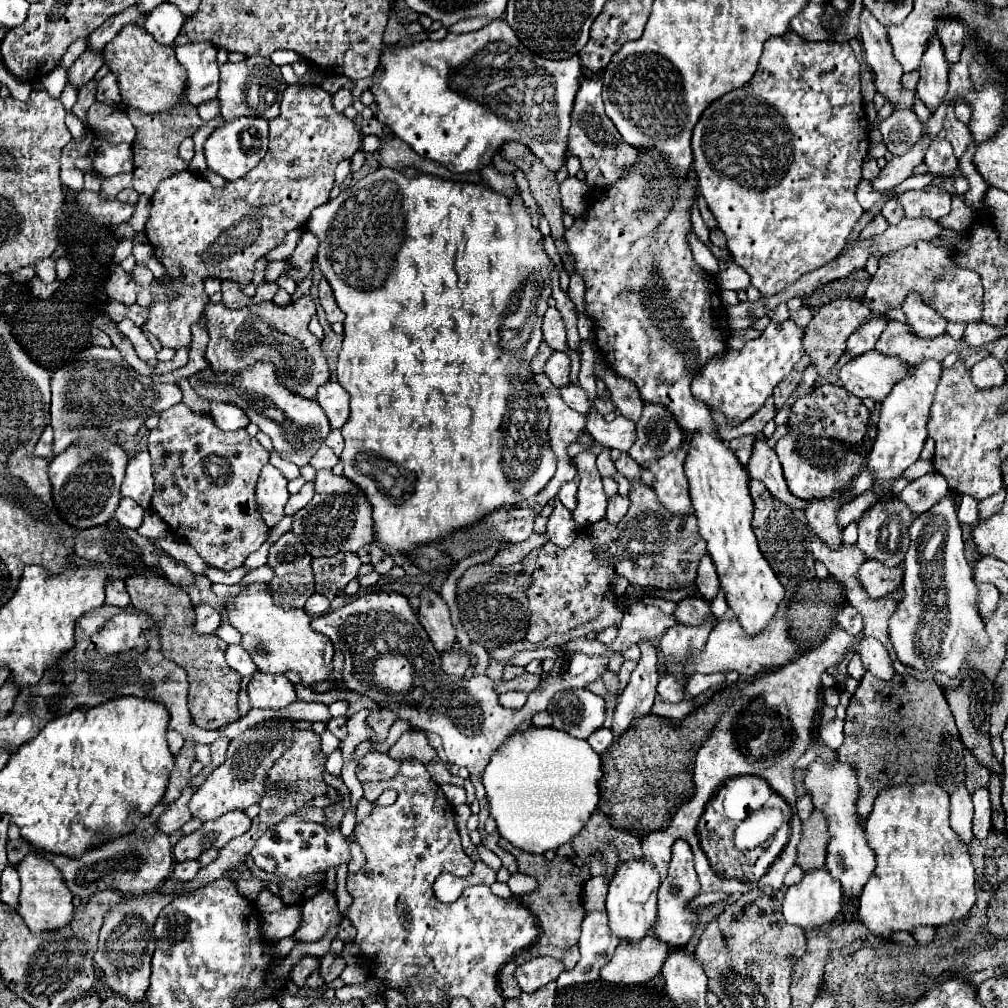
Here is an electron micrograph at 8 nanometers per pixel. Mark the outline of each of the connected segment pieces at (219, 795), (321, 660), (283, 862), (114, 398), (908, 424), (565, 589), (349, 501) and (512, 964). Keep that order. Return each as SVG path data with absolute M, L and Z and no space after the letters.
M270 719L262 721L250 729L246 729L240 737L230 741L226 761L208 775L208 779L200 785L200 789L190 799L192 815L208 821L216 819L234 809L246 809L252 803L258 803L266 793L266 777L272 765L282 757L284 751L292 747L292 737L300 731L292 719Z
M250 583L240 589L226 603L230 625L242 635L240 645L248 651L262 673L298 671L302 685L312 687L318 681L330 681L332 671L332 643L326 635L312 631L310 617L304 609L286 609L276 603L268 583Z
M294 815L286 817L274 831L264 833L258 839L258 847L252 849L252 857L258 861L258 867L274 875L286 875L290 879L304 877L314 871L326 871L328 867L338 867L340 863L350 861L348 843L340 831L326 831L318 823L300 821Z
M90 347L64 369L52 373L52 427L54 427L54 455L46 459L48 463L60 455L72 443L72 431L68 425L96 425L110 427L114 433L134 435L138 427L152 413L162 413L172 405L182 401L182 391L170 383L152 383L150 377L136 373L130 365L124 363L116 347Z
M926 359L910 369L906 377L902 377L890 391L890 395L880 405L880 421L878 435L872 445L872 453L866 461L866 467L876 473L876 485L886 485L888 481L902 475L906 467L918 461L924 441L928 437L926 423L930 417L930 407L936 395L936 387L942 375L942 363Z
M622 453L620 459L616 461L616 469L632 485L630 495L628 495L630 509L616 527L608 525L606 521L598 521L598 523L584 527L570 547L562 549L554 543L546 543L538 551L536 569L532 571L532 583L526 589L528 609L530 609L530 625L526 631L526 639L530 643L540 643L552 633L566 633L568 629L578 627L578 625L590 621L592 617L596 617L600 611L602 597L606 597L610 593L610 581L616 575L624 575L632 585L638 585L638 587L682 591L682 589L688 589L694 585L698 561L706 553L706 543L698 535L696 515L694 513L688 513L688 515L668 513L668 509L658 501L654 489L642 483L638 467L640 465L636 465L636 461L632 461L632 457L628 457L628 453Z
M330 469L316 473L316 493L312 501L296 513L292 531L304 541L312 557L336 555L338 551L358 551L374 541L372 505L366 493L344 475L334 475Z
M504 839L498 841L500 847L504 847L508 853L512 853L518 861L518 873L526 873L526 875L532 875L536 877L538 881L538 887L524 895L522 897L522 903L530 909L530 913L538 919L538 927L540 927L540 937L534 945L530 945L526 951L518 953L512 961L508 961L504 965L504 969L500 971L500 977L498 977L498 983L500 983L500 989L502 989L502 997L504 999L516 999L520 997L520 989L516 985L516 979L514 979L514 969L528 961L530 957L540 957L540 955L552 955L556 959L562 959L562 955L566 953L566 949L570 949L578 937L580 937L580 923L586 915L584 907L582 907L582 889L584 889L584 883L590 879L590 871L588 867L576 867L574 863L562 859L562 857L554 857L552 861L548 861L544 855L532 855L532 853L524 853L522 849L516 849L514 845L508 845Z

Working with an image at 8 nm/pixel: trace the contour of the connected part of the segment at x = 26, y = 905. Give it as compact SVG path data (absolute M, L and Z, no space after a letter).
M28 853L20 863L18 863L18 875L22 881L22 891L20 891L20 901L18 901L18 913L28 925L32 933L38 931L52 931L68 925L72 921L72 893L68 885L64 883L64 877L60 869L56 869L48 859L40 857L38 853Z

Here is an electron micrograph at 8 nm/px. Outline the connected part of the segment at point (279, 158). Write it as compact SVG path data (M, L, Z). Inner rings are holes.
M290 85L290 87L284 91L284 99L282 99L282 105L280 105L280 115L274 117L274 119L270 119L270 145L268 145L268 153L266 153L266 157L260 161L260 165L256 165L256 169L252 169L250 173L246 173L246 175L240 177L238 181L226 183L222 189L212 187L204 177L192 175L190 171L180 171L180 173L174 173L174 175L170 175L170 177L166 177L164 181L160 181L156 193L154 193L152 199L150 199L152 209L150 209L150 219L148 219L148 223L146 223L146 237L148 237L148 241L152 243L154 255L158 257L158 261L166 267L166 271L168 271L168 281L162 281L162 283L158 283L158 285L162 285L162 287L156 285L156 287L152 289L152 295L154 295L154 301L156 301L156 303L150 307L150 317L148 317L146 325L144 325L144 329L148 329L154 337L158 337L158 341L160 341L164 347L170 347L170 349L176 349L176 351L182 349L182 347L190 347L190 345L192 345L190 325L202 315L202 309L204 309L204 305L208 303L208 295L204 293L204 279L206 279L206 277L216 277L216 279L222 279L222 281L228 279L228 281L236 281L240 287L246 285L246 283L250 283L250 281L252 281L252 273L254 273L254 263L256 263L262 255L266 255L270 249L274 249L276 245L280 245L280 241L284 239L284 235L286 235L288 231L304 227L306 221L310 219L310 213L312 213L316 207L320 207L320 205L324 205L324 203L328 201L328 193L330 193L332 187L334 187L334 169L338 167L340 161L350 159L358 149L360 149L358 129L356 129L356 125L352 123L352 119L348 119L344 113L338 113L338 111L334 109L332 95L330 95L330 93L326 93L320 85L306 85L306 87L302 87L302 85ZM168 285L174 287L174 291L176 291L176 297L174 297L174 299L168 299L168 297L166 297L166 287L168 287Z

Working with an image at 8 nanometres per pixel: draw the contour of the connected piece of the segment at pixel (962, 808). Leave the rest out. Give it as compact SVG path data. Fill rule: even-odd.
M958 785L958 789L950 795L950 823L952 829L970 843L972 839L972 795L966 785Z

